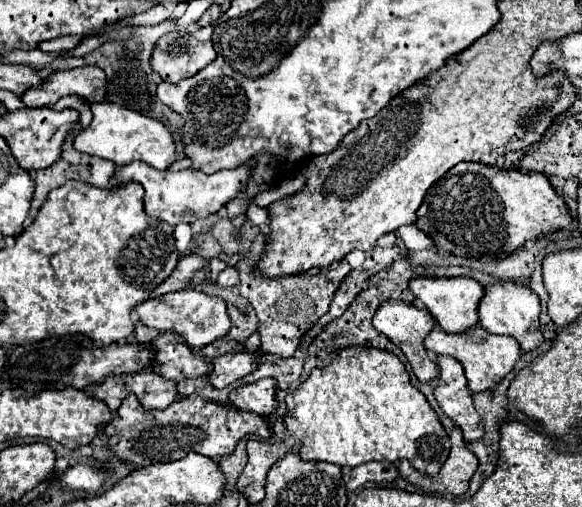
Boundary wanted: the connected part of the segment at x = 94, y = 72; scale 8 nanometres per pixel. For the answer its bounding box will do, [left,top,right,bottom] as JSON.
[22,66,106,106]

